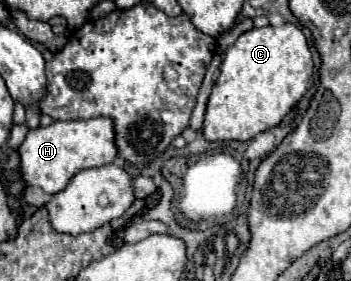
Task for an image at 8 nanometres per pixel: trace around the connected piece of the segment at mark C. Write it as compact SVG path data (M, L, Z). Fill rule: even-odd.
M268 25L242 33L226 51L220 77L212 85L202 127L204 139L250 141L258 133L276 127L312 85L312 69L314 63L308 41L296 25Z

